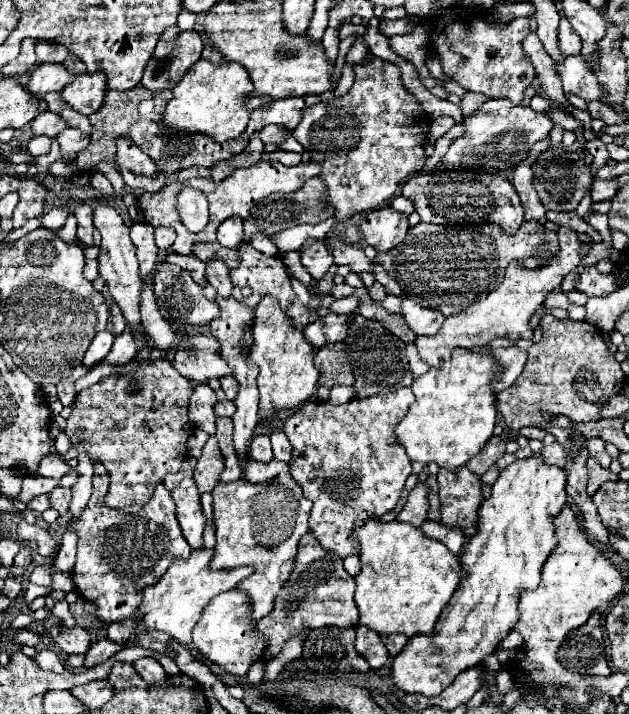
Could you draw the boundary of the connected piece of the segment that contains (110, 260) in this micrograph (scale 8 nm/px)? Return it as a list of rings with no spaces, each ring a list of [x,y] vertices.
[[[106,204],[96,206],[94,210],[94,226],[102,234],[102,244],[100,244],[100,274],[104,276],[108,290],[114,298],[114,302],[120,306],[128,326],[136,328],[140,324],[140,290],[142,290],[142,280],[138,276],[138,258],[136,258],[136,246],[130,240],[130,228],[124,224],[122,216]]]

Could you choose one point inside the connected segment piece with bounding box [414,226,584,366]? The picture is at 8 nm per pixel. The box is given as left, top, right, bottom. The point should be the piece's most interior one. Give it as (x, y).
(506, 312)

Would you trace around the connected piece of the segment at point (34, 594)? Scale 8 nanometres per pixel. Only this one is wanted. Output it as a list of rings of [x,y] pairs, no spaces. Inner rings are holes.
[[[30,583],[23,596],[24,603],[29,605],[35,598],[46,596],[53,591],[54,589],[52,586],[44,587]]]

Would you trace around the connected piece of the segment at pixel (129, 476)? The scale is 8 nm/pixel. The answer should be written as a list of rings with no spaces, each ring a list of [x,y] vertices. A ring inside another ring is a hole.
[[[144,348],[138,352],[138,372],[130,376],[112,376],[94,388],[82,390],[66,426],[70,440],[74,442],[76,436],[82,436],[80,440],[90,452],[90,458],[100,460],[108,470],[110,492],[106,494],[106,506],[128,514],[138,512],[146,500],[150,500],[156,484],[164,480],[166,474],[180,470],[192,432],[188,400],[196,384],[182,378],[180,372],[164,360],[146,360],[146,352],[150,350]],[[132,378],[140,384],[136,394],[128,392]]]

